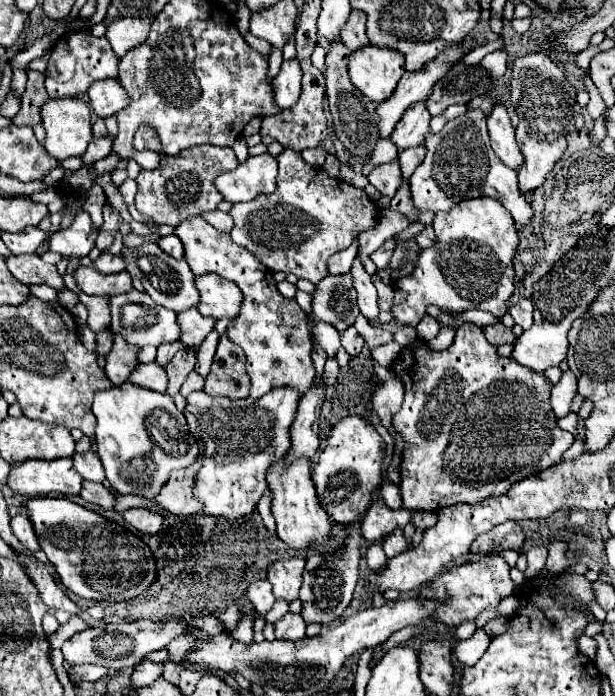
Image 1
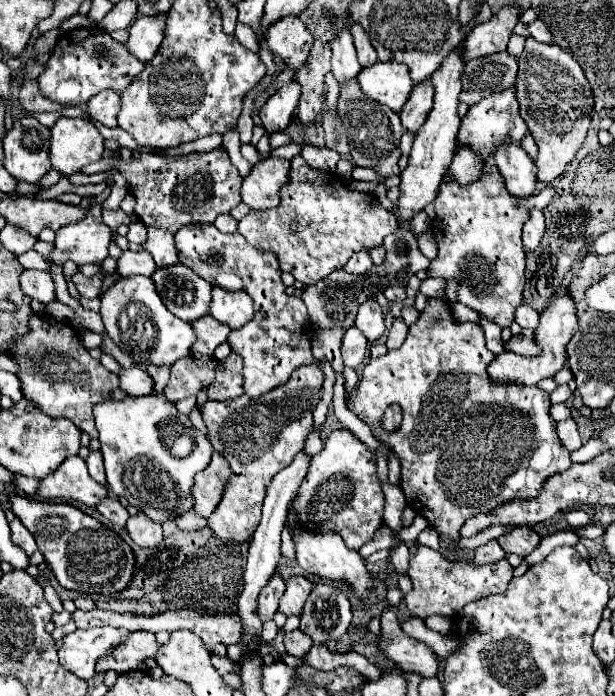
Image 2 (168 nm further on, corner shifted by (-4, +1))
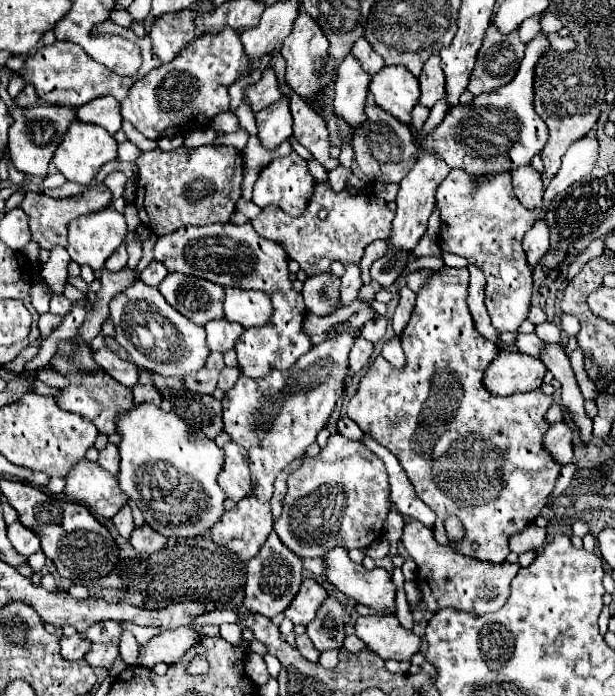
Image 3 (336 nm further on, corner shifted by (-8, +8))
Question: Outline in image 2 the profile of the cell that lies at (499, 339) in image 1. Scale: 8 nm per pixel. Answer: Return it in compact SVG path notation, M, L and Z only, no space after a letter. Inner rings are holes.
M511 336L509 342L505 342L505 348L519 354L519 356L537 356L541 350L535 344L533 338L525 338L525 336Z

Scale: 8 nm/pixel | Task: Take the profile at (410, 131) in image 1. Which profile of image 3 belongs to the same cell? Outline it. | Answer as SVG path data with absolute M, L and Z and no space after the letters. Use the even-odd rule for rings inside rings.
M439 55L427 59L427 65L419 75L419 83L421 83L419 103L425 107L433 107L445 95L445 73L441 69Z

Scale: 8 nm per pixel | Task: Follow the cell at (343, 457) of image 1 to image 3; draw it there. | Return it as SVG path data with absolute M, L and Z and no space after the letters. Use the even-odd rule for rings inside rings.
M341 433L329 437L327 445L321 449L317 457L305 457L303 465L289 473L287 477L287 493L283 499L283 511L279 519L275 519L275 533L301 559L321 559L333 547L351 549L367 549L373 541L381 539L383 523L389 513L389 481L383 461L371 453L363 443L351 441Z

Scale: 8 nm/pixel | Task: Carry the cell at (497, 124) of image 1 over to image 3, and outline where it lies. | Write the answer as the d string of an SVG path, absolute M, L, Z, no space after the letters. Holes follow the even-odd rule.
M523 165L515 169L511 175L513 175L515 197L519 199L519 203L527 209L541 209L543 205L541 175L531 165Z

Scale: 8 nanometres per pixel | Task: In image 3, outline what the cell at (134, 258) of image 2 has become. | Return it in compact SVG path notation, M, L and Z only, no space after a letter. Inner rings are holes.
M215 223L203 227L183 227L167 237L159 237L155 243L155 261L163 263L169 273L185 273L207 279L221 287L239 289L259 289L265 291L273 301L273 317L263 327L245 329L239 337L235 351L239 357L239 367L243 375L265 377L271 369L289 369L301 355L305 355L313 345L303 333L305 303L299 291L293 289L287 269L287 253L275 241L257 235L251 223Z

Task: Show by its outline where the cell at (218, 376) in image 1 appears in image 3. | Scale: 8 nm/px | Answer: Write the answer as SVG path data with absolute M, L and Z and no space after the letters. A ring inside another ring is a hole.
M225 367L221 371L221 377L219 377L219 383L217 383L217 389L215 389L213 397L221 401L225 397L225 393L235 385L235 381L237 381L239 375L241 375L241 371L237 367Z

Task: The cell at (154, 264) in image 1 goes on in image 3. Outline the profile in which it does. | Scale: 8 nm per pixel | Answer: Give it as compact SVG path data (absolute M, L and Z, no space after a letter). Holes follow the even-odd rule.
M169 273L159 285L165 301L197 325L213 319L223 319L223 293L221 285L205 279L195 279L183 273Z

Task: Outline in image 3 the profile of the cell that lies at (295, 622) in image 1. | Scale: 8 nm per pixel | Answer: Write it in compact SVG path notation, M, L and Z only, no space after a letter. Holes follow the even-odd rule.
M305 633L303 635L297 635L297 639L295 639L295 643L297 643L297 649L299 649L299 653L305 657L305 659L309 659L309 661L319 661L319 651L311 645L311 639L307 639L305 637Z

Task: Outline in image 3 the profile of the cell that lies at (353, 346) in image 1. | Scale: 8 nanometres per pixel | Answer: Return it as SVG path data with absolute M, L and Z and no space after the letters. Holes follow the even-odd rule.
M361 335L355 339L355 345L351 349L351 355L349 355L349 367L359 373L371 359L371 353L373 353L373 343L365 341Z

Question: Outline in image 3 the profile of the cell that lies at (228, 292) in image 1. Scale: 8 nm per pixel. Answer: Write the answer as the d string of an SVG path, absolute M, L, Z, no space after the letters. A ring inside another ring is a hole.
M237 287L225 289L225 319L247 327L261 327L271 319L271 297L263 291L243 291Z

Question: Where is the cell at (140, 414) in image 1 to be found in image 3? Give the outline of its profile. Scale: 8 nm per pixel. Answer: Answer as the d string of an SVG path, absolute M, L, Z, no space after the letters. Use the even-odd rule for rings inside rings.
M137 405L117 419L117 433L121 435L119 453L121 453L121 471L119 485L123 493L129 495L131 501L141 509L145 523L151 525L159 535L167 539L195 539L205 535L223 515L223 501L227 495L217 483L217 477L223 469L223 449L215 445L215 441L207 439L203 431L195 431L183 419L179 419L173 411L165 413L157 405Z

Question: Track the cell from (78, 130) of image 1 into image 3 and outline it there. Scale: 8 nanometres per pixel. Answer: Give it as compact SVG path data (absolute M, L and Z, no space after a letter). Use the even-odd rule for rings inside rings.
M75 121L69 127L63 143L57 147L53 155L53 163L59 169L59 173L63 173L67 181L73 181L79 185L89 185L99 173L99 169L113 159L117 159L117 141L99 125L89 125L81 121Z

